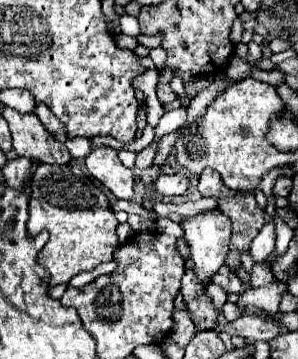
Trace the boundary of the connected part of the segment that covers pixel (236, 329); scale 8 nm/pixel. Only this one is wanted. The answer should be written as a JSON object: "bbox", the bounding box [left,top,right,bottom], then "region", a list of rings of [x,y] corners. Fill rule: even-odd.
{"bbox":[215,313,281,341],"region":[[[245,313],[239,319],[225,323],[225,325],[217,325],[215,327],[217,333],[229,333],[229,335],[239,335],[247,341],[269,341],[275,339],[277,335],[281,335],[281,327],[277,327],[277,323],[267,321],[255,313]]]}

